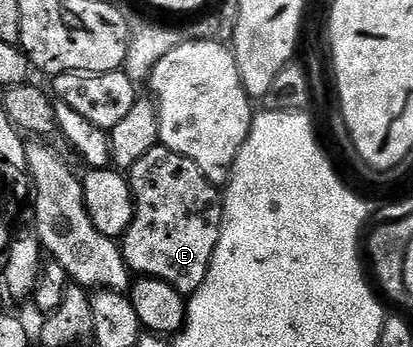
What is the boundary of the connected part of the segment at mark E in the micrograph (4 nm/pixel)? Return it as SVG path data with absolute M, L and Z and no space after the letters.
M157 145L137 161L137 165L129 168L131 195L135 198L135 220L121 240L123 260L127 268L136 276L148 279L160 279L173 289L177 289L184 297L190 297L205 281L209 273L209 265L213 261L213 253L217 249L217 241L223 228L223 195L220 188L189 161L189 157L181 157L181 153L173 153L173 149Z

